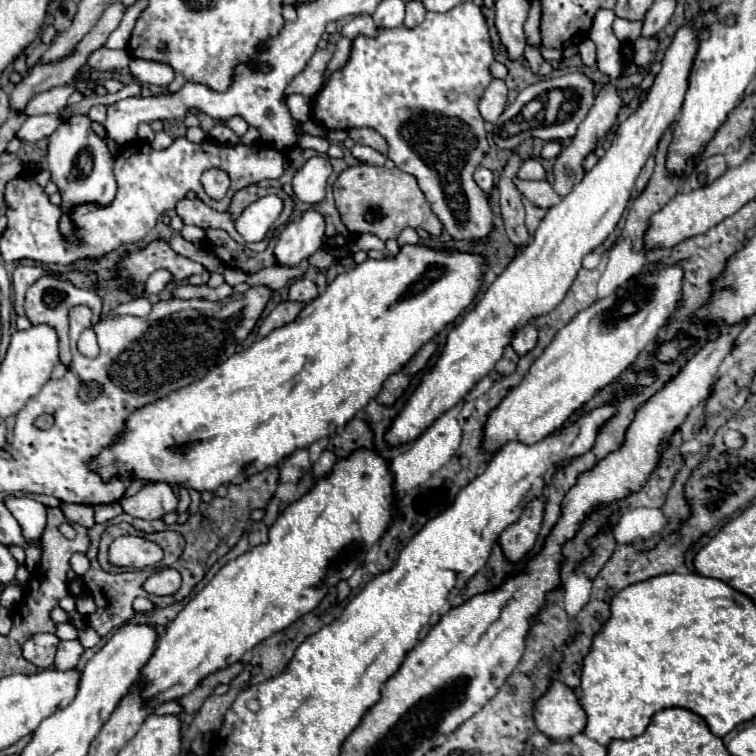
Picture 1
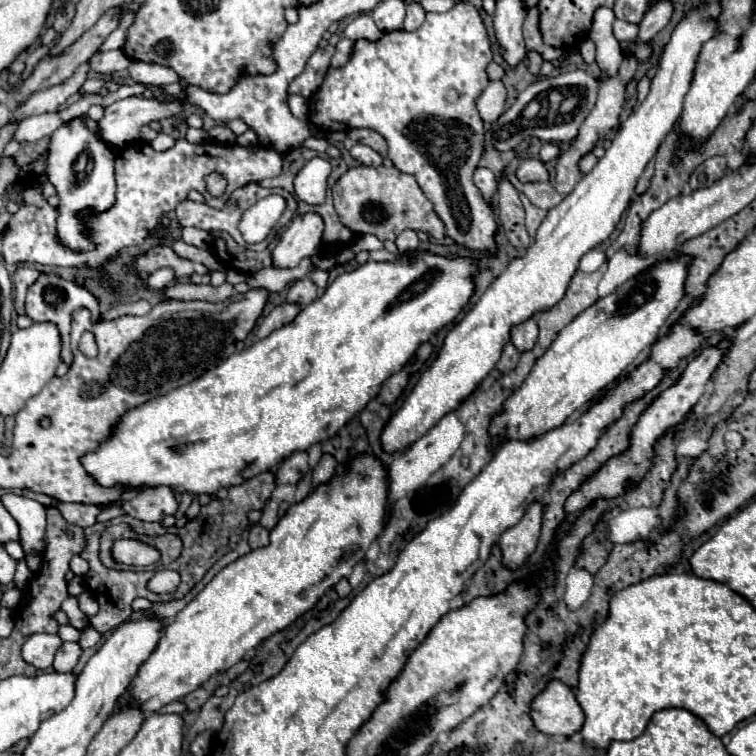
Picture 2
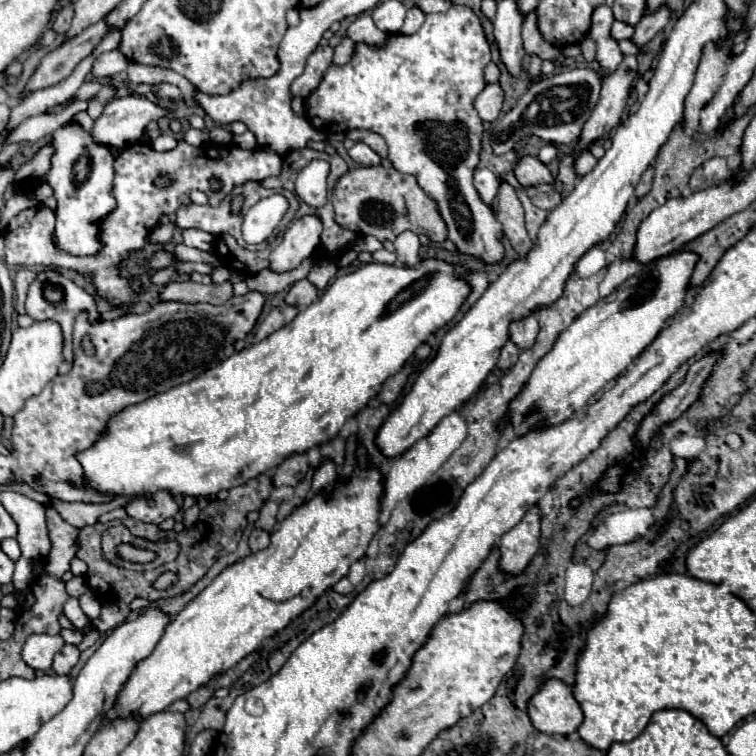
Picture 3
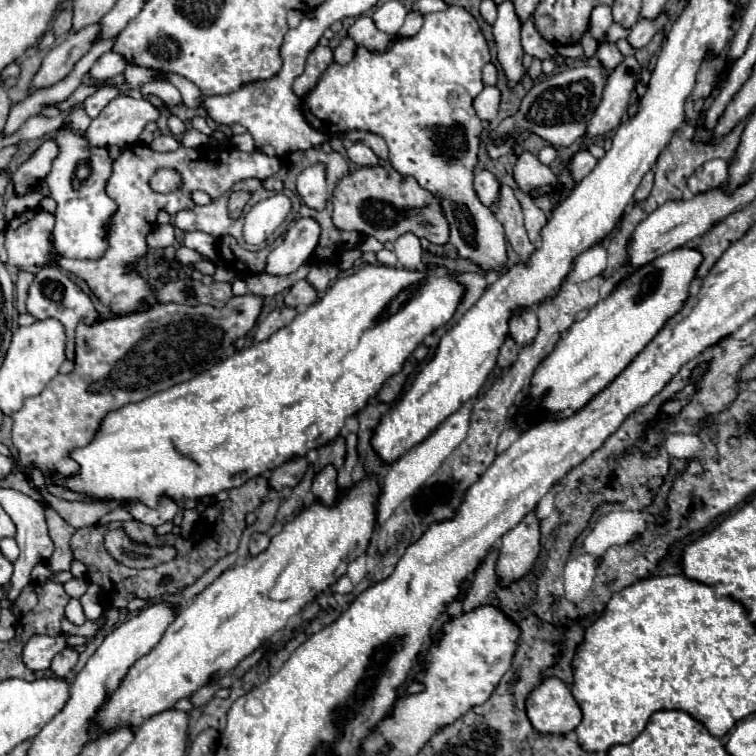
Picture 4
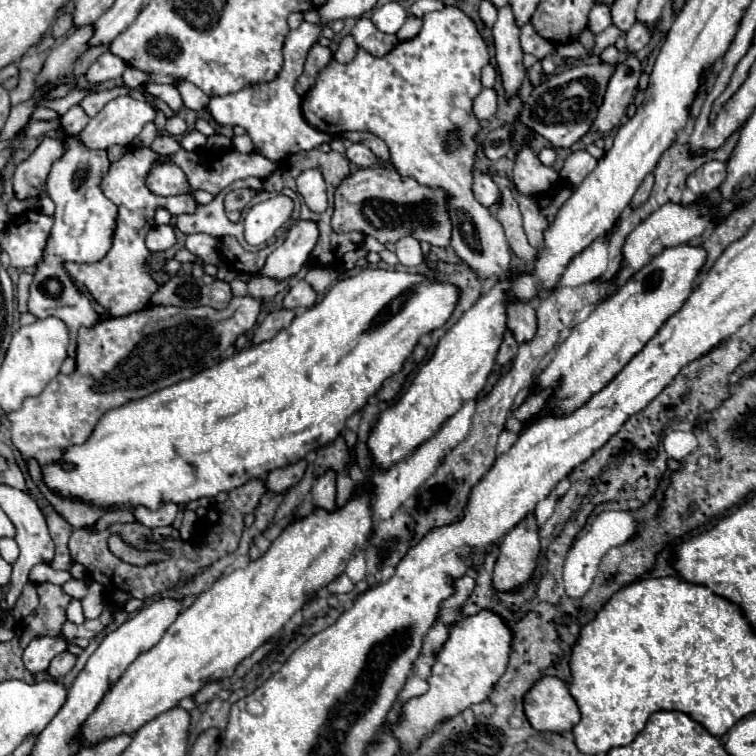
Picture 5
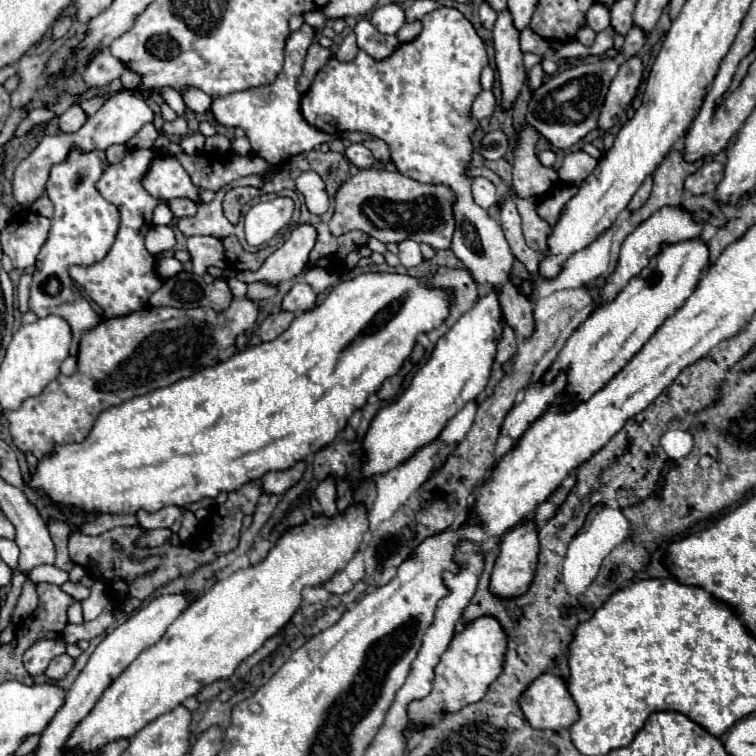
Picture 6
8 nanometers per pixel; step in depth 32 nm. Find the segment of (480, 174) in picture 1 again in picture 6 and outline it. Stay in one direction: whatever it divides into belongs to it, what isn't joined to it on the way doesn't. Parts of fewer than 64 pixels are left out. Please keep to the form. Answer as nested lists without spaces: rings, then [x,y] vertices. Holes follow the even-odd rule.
[[[474,178],[472,180],[472,196],[478,206],[488,210],[490,206],[496,204],[496,186],[486,178]]]

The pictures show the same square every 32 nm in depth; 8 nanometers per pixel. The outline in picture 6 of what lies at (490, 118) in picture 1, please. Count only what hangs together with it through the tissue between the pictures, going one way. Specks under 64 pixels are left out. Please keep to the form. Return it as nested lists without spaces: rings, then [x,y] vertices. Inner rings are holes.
[[[482,90],[482,92],[476,96],[474,104],[472,104],[470,116],[472,116],[474,120],[490,118],[492,112],[494,112],[494,108],[496,108],[496,98],[494,98],[494,94],[492,94],[490,90]]]

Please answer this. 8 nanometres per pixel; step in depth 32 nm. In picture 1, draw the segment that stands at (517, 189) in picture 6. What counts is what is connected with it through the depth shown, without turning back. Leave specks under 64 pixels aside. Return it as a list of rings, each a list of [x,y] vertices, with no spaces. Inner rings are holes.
[[[534,158],[524,160],[520,170],[518,170],[518,178],[520,180],[546,180],[546,170],[542,168],[542,164]]]

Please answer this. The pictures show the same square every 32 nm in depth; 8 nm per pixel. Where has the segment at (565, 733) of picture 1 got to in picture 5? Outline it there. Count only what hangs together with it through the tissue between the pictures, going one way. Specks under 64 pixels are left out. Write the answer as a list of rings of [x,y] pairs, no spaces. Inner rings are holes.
[[[540,678],[524,696],[524,714],[536,730],[566,732],[580,720],[580,710],[568,686],[556,678]]]

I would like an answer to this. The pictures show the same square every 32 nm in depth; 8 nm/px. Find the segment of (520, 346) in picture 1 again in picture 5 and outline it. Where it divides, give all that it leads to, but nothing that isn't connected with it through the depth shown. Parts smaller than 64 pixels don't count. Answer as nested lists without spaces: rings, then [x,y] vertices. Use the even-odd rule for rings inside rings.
[[[508,300],[506,304],[506,324],[514,332],[518,342],[526,342],[536,334],[536,314],[534,304],[522,300]]]

